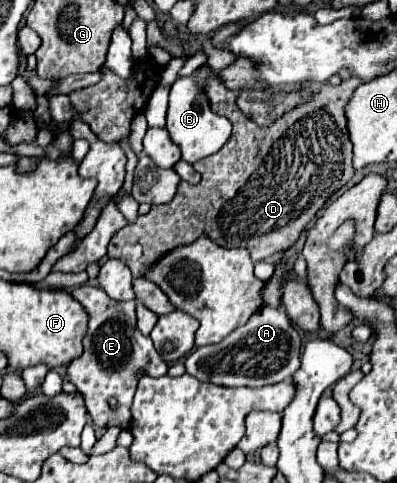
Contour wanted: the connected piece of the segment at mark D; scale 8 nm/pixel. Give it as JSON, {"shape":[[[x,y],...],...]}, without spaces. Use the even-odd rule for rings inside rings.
{"shape":[[[211,75],[209,79],[205,79],[205,81],[203,81],[203,89],[205,89],[205,93],[207,93],[207,97],[209,97],[211,111],[217,113],[217,115],[227,117],[227,119],[231,121],[231,125],[233,125],[231,139],[229,139],[217,153],[213,153],[213,155],[209,155],[209,157],[193,163],[195,171],[201,173],[201,181],[199,181],[197,185],[187,185],[185,181],[181,181],[181,183],[179,183],[179,189],[177,189],[177,193],[175,193],[175,197],[173,197],[173,201],[169,201],[169,203],[165,203],[165,205],[153,205],[147,215],[141,215],[141,217],[135,219],[135,223],[119,229],[119,231],[111,237],[111,241],[109,241],[109,253],[107,253],[107,255],[113,257],[113,259],[123,261],[123,263],[131,269],[133,277],[143,277],[165,253],[169,253],[169,251],[173,251],[173,249],[177,249],[177,247],[189,245],[189,243],[197,241],[201,235],[209,237],[211,241],[215,241],[215,243],[221,245],[221,247],[245,247],[245,249],[249,249],[251,259],[253,259],[255,263],[257,263],[257,261],[263,261],[263,259],[267,259],[267,257],[271,257],[271,255],[275,255],[275,253],[287,251],[287,249],[299,239],[299,235],[303,233],[303,229],[307,227],[307,223],[309,223],[309,221],[317,215],[317,211],[327,203],[327,199],[329,199],[337,189],[341,189],[341,187],[353,177],[353,173],[355,173],[355,169],[353,169],[353,153],[351,153],[351,147],[353,147],[353,145],[351,145],[351,141],[349,141],[349,131],[347,131],[347,125],[345,125],[343,105],[349,101],[349,97],[353,95],[353,91],[355,91],[359,85],[361,85],[361,81],[357,81],[357,79],[345,79],[341,85],[331,85],[331,83],[307,83],[309,93],[311,93],[311,99],[309,99],[305,105],[301,103],[301,105],[297,105],[295,109],[283,113],[283,115],[281,115],[279,119],[275,119],[271,125],[259,127],[255,121],[251,121],[251,119],[237,107],[237,103],[235,103],[235,101],[237,101],[237,91],[229,91],[229,89],[221,83],[221,79],[217,79],[215,75]],[[133,247],[141,247],[141,251],[135,253]]]}

